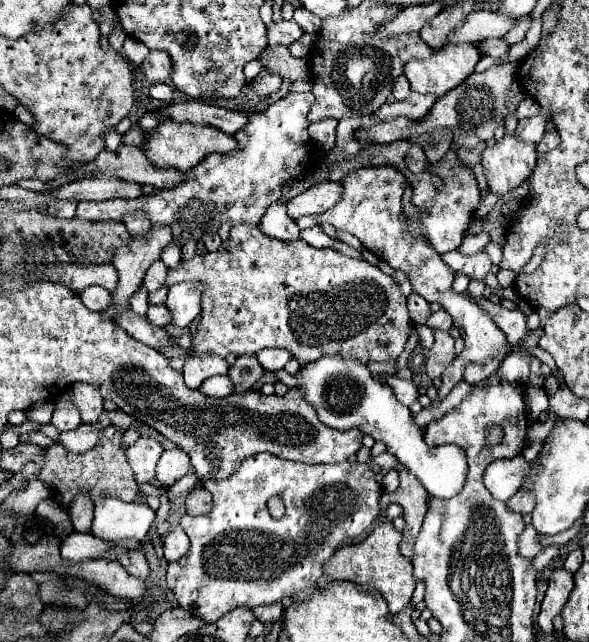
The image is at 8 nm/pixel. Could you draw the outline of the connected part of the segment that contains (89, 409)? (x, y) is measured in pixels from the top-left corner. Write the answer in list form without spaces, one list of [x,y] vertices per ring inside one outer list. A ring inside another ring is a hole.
[[[72,383],[68,399],[78,407],[84,423],[94,423],[102,413],[102,395],[90,383]]]

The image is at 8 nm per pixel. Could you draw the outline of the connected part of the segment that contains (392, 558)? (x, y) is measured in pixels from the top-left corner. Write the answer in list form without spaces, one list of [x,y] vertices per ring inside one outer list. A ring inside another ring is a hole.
[[[392,523],[378,525],[362,543],[340,547],[336,555],[328,559],[328,563],[324,565],[324,575],[318,579],[318,587],[326,587],[328,583],[338,581],[338,579],[346,579],[346,581],[360,583],[360,585],[370,585],[386,599],[388,609],[392,613],[398,613],[400,609],[408,607],[414,587],[416,587],[416,579],[412,575],[412,563],[398,549],[400,541],[402,541],[402,533],[396,531]]]

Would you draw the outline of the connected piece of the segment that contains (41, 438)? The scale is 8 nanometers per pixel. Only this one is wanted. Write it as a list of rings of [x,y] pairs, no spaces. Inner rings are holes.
[[[40,431],[22,433],[22,435],[20,435],[20,441],[22,441],[22,443],[34,443],[34,445],[38,445],[38,447],[50,447],[50,445],[54,443],[50,437],[46,437],[46,435],[40,433]]]

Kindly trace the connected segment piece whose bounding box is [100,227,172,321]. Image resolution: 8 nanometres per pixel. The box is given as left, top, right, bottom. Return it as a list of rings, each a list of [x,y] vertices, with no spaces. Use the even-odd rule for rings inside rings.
[[[158,227],[158,229],[152,229],[152,231],[146,235],[146,239],[136,239],[136,237],[132,237],[132,241],[130,241],[128,245],[122,245],[122,247],[118,247],[118,249],[114,251],[114,261],[112,261],[112,265],[114,265],[116,271],[118,271],[118,287],[116,287],[116,291],[112,293],[112,305],[110,305],[108,309],[100,311],[102,319],[114,321],[118,315],[122,315],[122,313],[130,307],[130,297],[132,297],[132,295],[138,291],[138,287],[142,285],[142,279],[144,279],[144,275],[146,275],[146,269],[148,269],[154,261],[160,259],[162,249],[164,249],[166,245],[170,245],[170,243],[172,243],[172,233],[170,233],[166,227]]]

